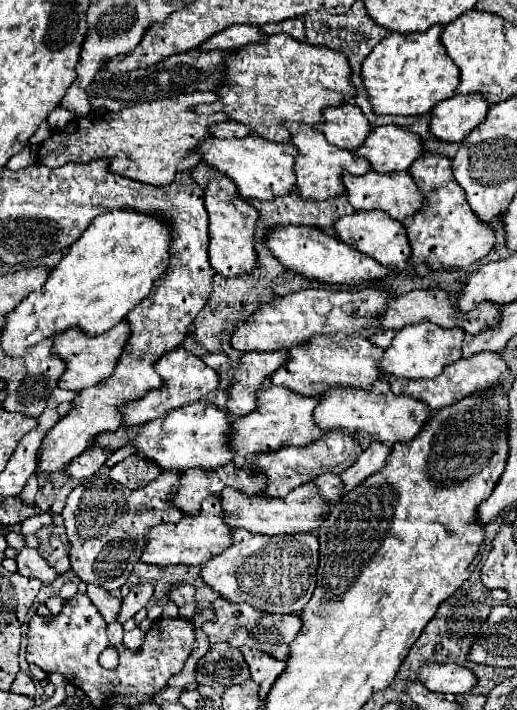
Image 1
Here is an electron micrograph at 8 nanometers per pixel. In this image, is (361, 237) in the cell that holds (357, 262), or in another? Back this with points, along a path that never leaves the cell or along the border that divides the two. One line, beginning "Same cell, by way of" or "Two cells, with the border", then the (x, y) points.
Two cells, with the border (337, 237), (342, 242), (358, 250), (358, 252), (376, 260), (380, 266), (385, 266), (398, 272)

